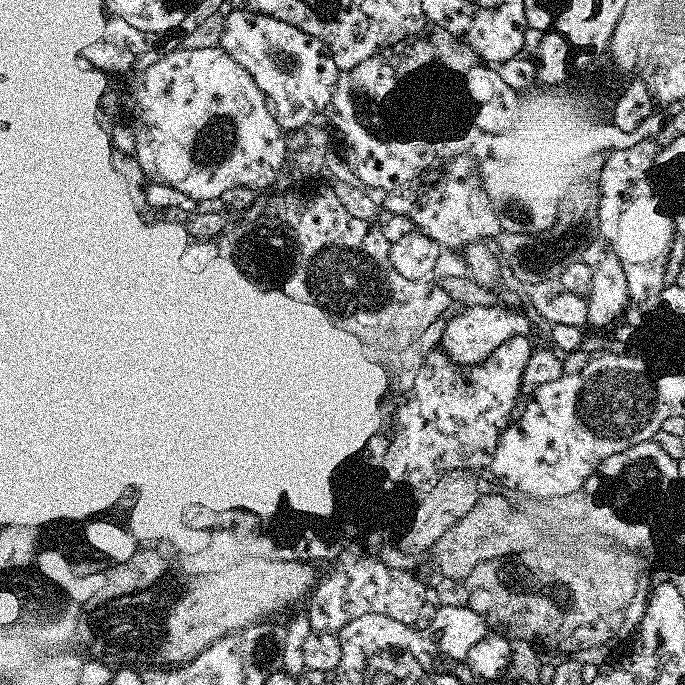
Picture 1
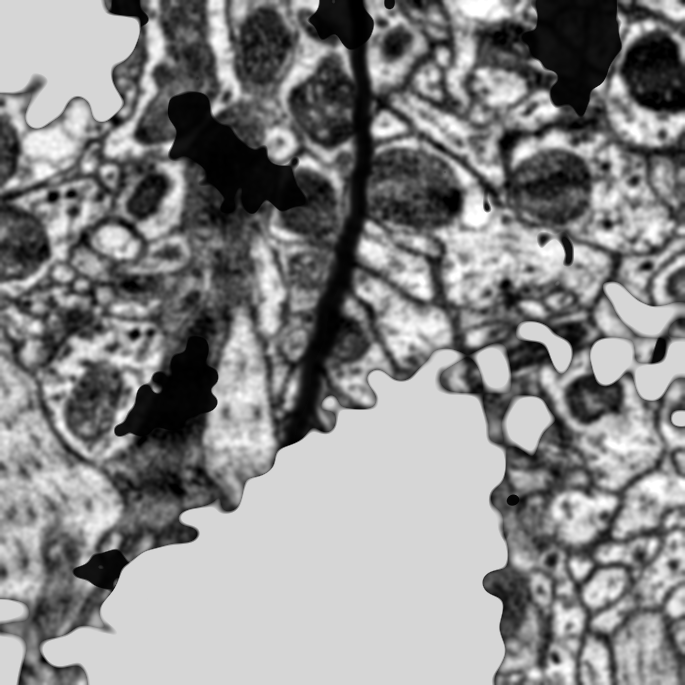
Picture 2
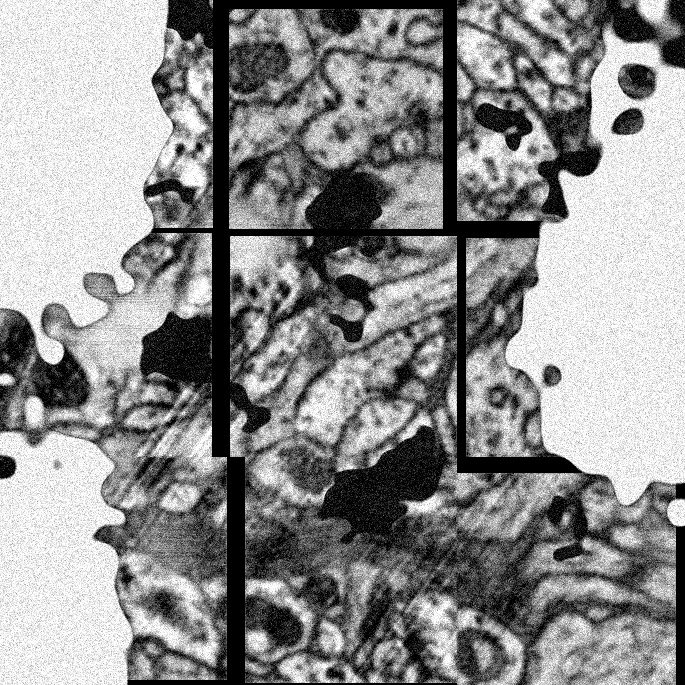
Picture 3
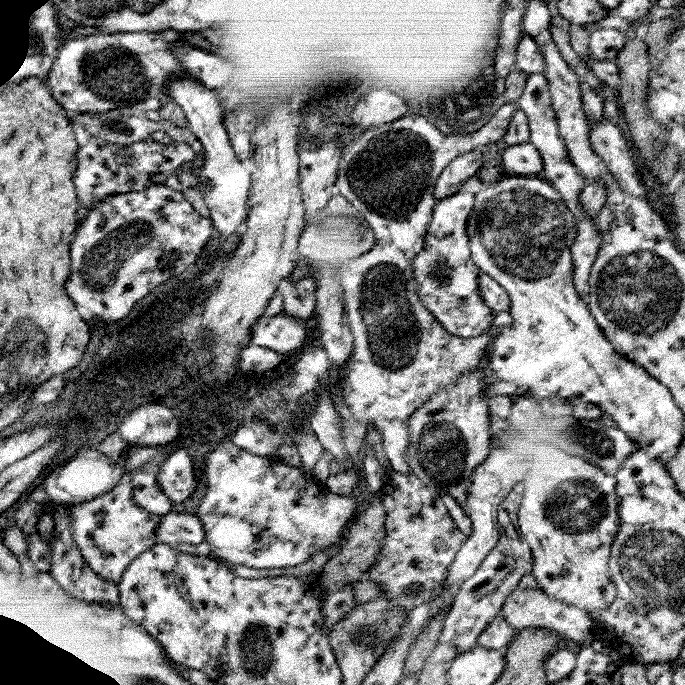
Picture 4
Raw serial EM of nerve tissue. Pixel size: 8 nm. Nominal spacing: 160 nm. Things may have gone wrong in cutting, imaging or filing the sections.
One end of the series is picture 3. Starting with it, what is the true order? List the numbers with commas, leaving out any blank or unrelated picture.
3, 2, 4, 1

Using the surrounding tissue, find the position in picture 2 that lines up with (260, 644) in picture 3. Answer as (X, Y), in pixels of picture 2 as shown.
(128, 170)

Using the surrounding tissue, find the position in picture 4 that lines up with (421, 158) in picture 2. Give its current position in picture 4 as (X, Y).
(542, 211)

